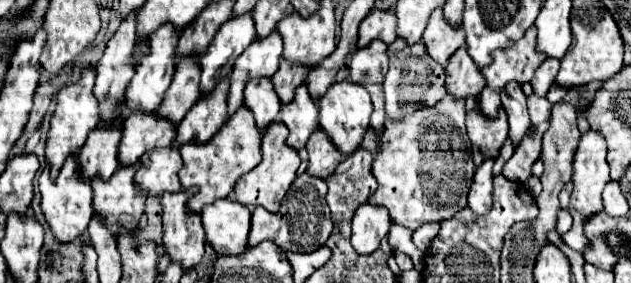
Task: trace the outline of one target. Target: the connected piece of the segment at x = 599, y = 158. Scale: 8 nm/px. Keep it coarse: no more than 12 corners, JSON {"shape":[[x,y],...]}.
{"shape":[[581,136],[563,242],[585,252],[587,216],[603,210],[611,180],[603,136]]}

